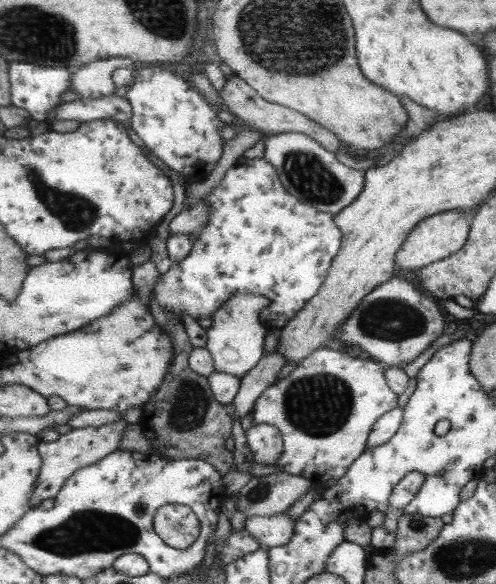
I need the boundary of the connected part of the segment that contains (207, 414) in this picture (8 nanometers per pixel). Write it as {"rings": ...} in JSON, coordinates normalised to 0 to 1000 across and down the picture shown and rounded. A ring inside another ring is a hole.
{"rings":[[[272,413],[262,421],[282,435],[264,466],[270,495],[296,524],[310,551],[317,551],[317,560],[333,567],[333,574],[341,574],[349,587],[349,610],[345,610],[349,616],[333,637],[325,664],[317,668],[315,676],[304,678],[292,699],[258,700],[248,716],[260,726],[280,723],[292,748],[321,779],[337,779],[349,788],[405,786],[429,796],[446,815],[454,815],[472,795],[470,776],[454,767],[454,753],[468,745],[466,707],[454,693],[429,682],[419,647],[399,642],[381,630],[379,616],[391,592],[381,584],[367,548],[341,534],[331,534],[331,526],[313,512],[315,483],[325,467],[308,447],[294,438],[294,421],[284,421]]]}

